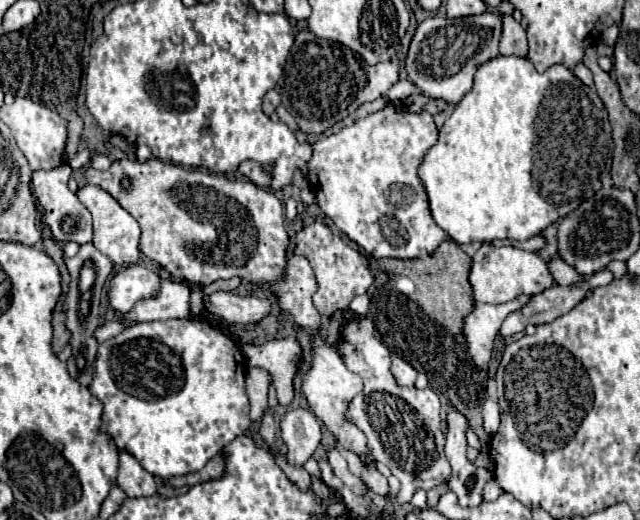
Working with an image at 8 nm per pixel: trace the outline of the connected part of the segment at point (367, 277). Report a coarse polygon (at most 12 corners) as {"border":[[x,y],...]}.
{"border":[[325,223],[297,231],[325,317],[345,311],[373,275]]}

